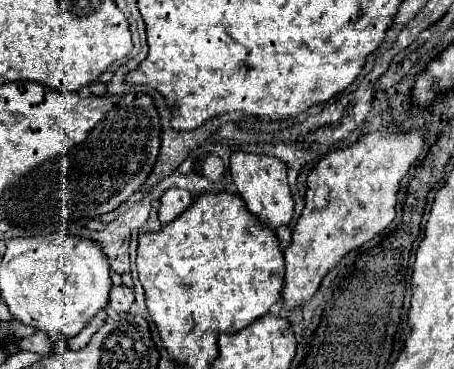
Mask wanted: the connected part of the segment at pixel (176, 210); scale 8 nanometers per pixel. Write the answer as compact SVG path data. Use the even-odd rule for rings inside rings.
M171 187L163 193L161 197L161 207L159 207L159 221L163 225L171 223L175 217L179 217L189 205L193 203L193 195L185 189Z

